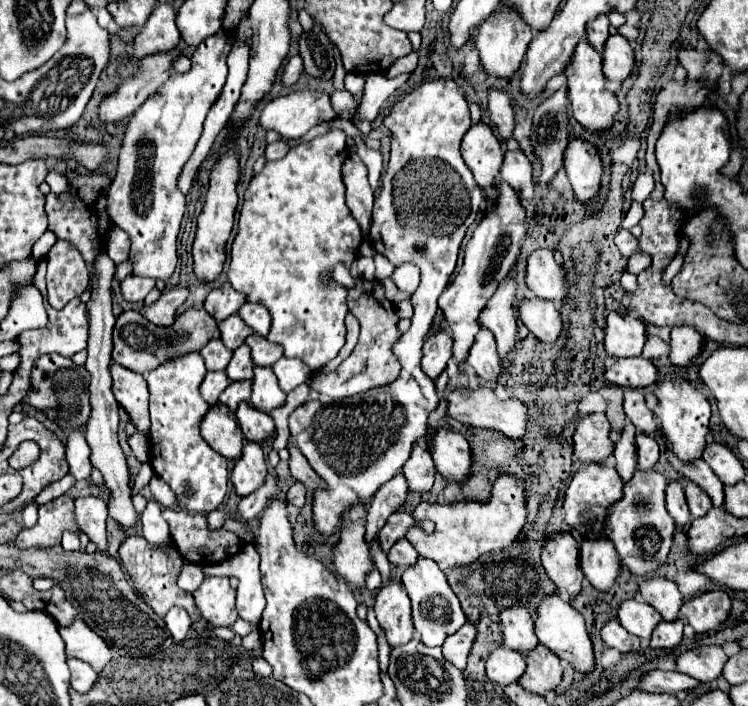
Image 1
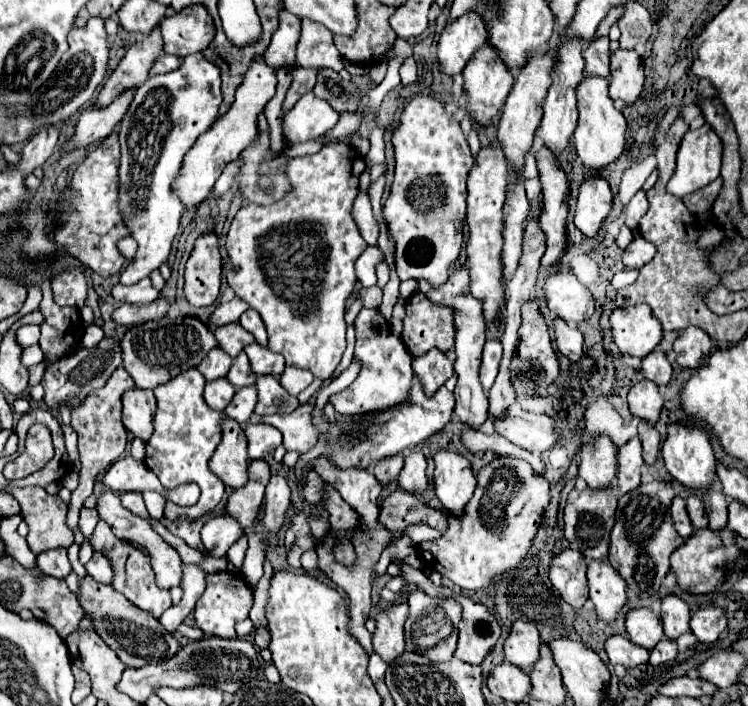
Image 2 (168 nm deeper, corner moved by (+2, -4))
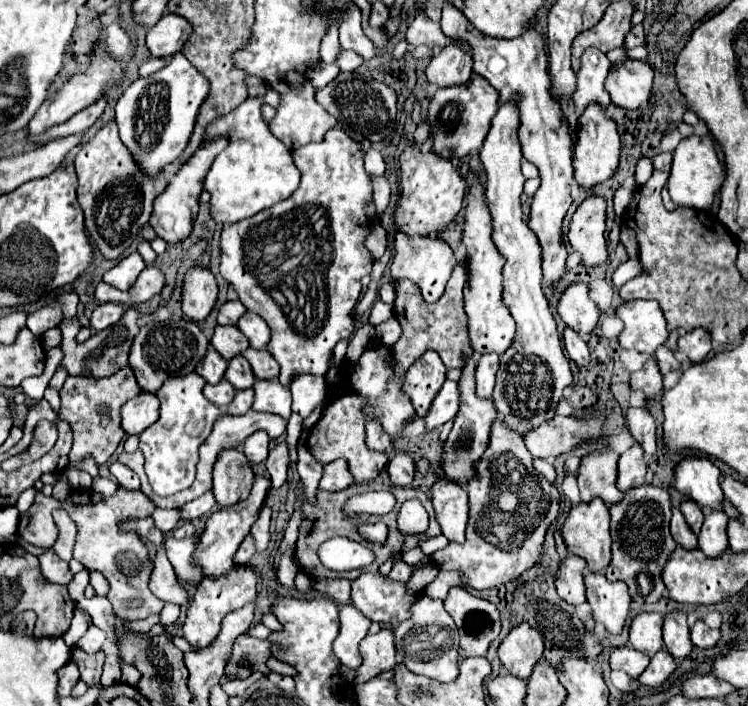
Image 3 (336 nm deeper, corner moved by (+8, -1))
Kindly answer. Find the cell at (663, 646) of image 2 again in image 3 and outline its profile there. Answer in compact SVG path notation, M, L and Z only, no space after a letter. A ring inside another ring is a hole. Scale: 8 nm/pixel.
M662 649L662 651L658 651L658 653L652 657L648 669L638 677L638 681L640 681L642 685L646 685L646 687L654 687L654 689L656 689L656 687L662 687L664 681L666 681L674 671L676 671L674 657L670 657L670 653L666 653L666 651Z

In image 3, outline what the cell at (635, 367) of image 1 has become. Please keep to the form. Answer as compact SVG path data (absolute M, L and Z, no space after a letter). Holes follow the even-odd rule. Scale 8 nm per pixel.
M662 345L662 349L658 349L658 353L654 353L654 357L658 359L658 365L662 369L662 373L666 375L668 371L678 371L680 369L680 361L674 357L674 353Z

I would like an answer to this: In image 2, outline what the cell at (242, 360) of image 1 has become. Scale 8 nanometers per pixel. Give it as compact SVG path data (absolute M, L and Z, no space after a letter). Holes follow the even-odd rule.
M240 352L236 358L234 358L234 364L226 376L236 388L244 388L244 386L252 386L256 382L256 374L250 370L250 364L248 364L248 356L244 352Z

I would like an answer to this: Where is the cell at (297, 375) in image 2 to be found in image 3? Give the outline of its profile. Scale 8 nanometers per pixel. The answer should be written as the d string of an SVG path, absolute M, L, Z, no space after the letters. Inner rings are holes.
M302 375L292 381L290 391L292 391L292 411L306 419L326 399L326 381L324 377Z

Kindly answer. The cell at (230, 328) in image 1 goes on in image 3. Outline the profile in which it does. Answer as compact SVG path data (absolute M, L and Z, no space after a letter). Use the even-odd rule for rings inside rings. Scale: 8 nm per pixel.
M216 325L214 329L214 337L212 337L212 347L224 357L224 359L232 359L236 355L240 355L242 351L248 349L248 341L242 335L242 331L238 327L224 327L224 325Z

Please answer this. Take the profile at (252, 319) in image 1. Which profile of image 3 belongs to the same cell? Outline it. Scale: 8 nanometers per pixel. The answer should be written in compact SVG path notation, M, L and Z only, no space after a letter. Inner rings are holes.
M246 311L240 317L238 329L248 337L252 349L266 349L266 345L270 341L270 327L266 325L266 321L262 317Z

